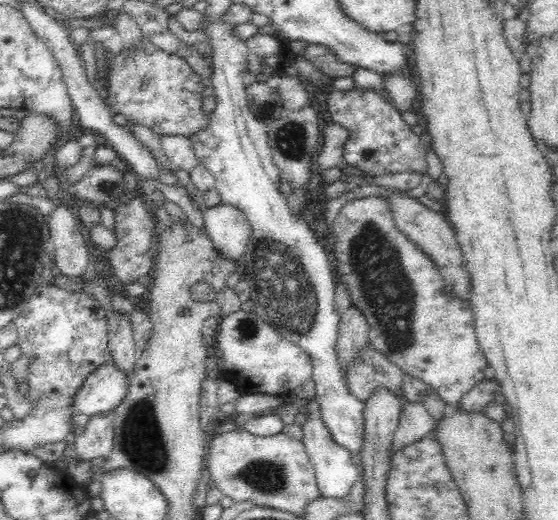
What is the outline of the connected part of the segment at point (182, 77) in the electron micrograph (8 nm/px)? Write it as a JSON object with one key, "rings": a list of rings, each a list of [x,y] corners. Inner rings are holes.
{"rings":[[[145,37],[142,46],[138,46],[134,52],[120,51],[117,54],[109,52],[106,54],[106,58],[110,60],[111,70],[108,74],[109,96],[106,102],[113,113],[122,114],[127,119],[128,125],[151,128],[159,136],[182,135],[189,137],[208,123],[209,116],[202,111],[202,89],[205,86],[201,76],[184,58],[164,53]]]}

